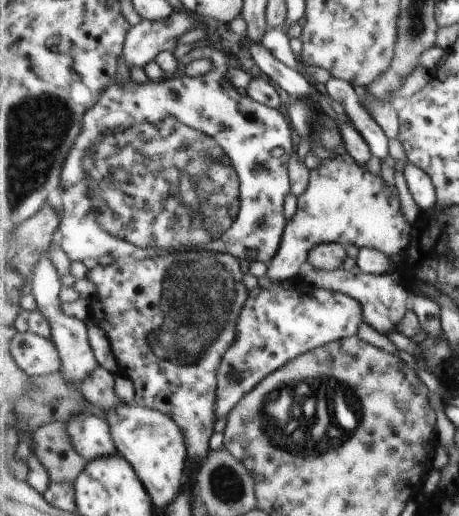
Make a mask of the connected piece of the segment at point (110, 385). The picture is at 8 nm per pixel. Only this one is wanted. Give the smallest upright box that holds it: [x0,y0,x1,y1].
[81,366,124,412]

